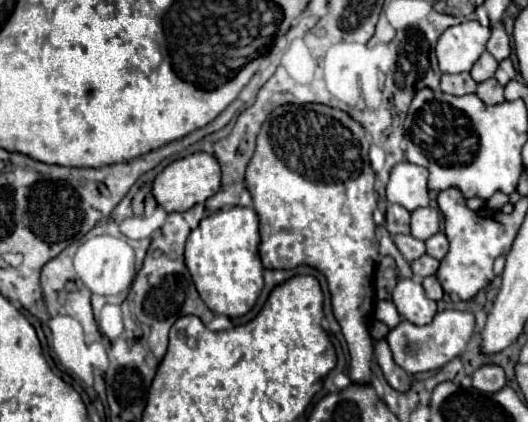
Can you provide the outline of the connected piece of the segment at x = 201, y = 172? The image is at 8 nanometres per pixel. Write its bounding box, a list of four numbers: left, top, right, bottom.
[153,152,221,212]

